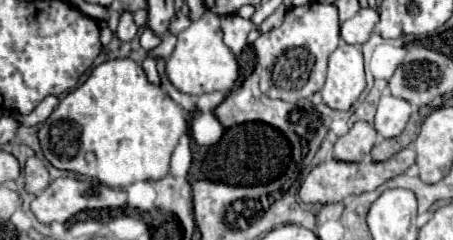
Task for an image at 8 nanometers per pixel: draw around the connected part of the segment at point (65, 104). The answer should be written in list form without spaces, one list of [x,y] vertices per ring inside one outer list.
[[[132,59],[104,61],[96,65],[90,77],[64,95],[52,115],[38,131],[44,157],[64,171],[94,177],[112,189],[126,189],[136,181],[158,181],[170,171],[170,157],[178,145],[178,139],[188,131],[188,121],[178,103],[174,103],[166,91],[154,87],[142,67]]]

